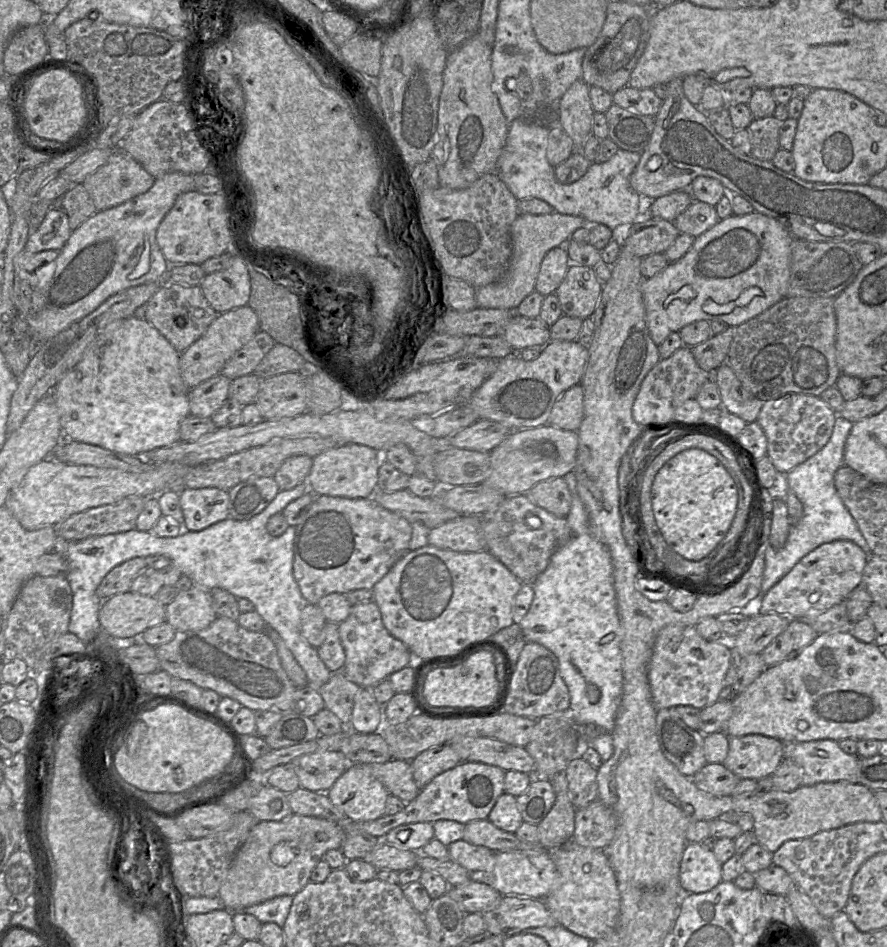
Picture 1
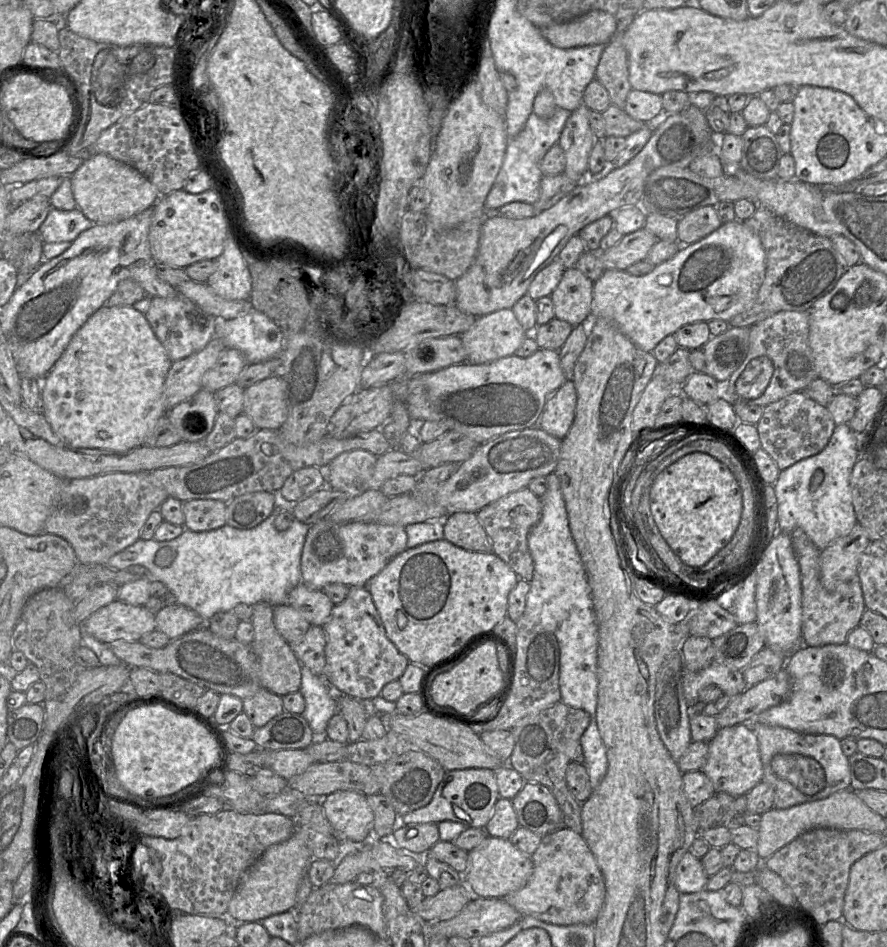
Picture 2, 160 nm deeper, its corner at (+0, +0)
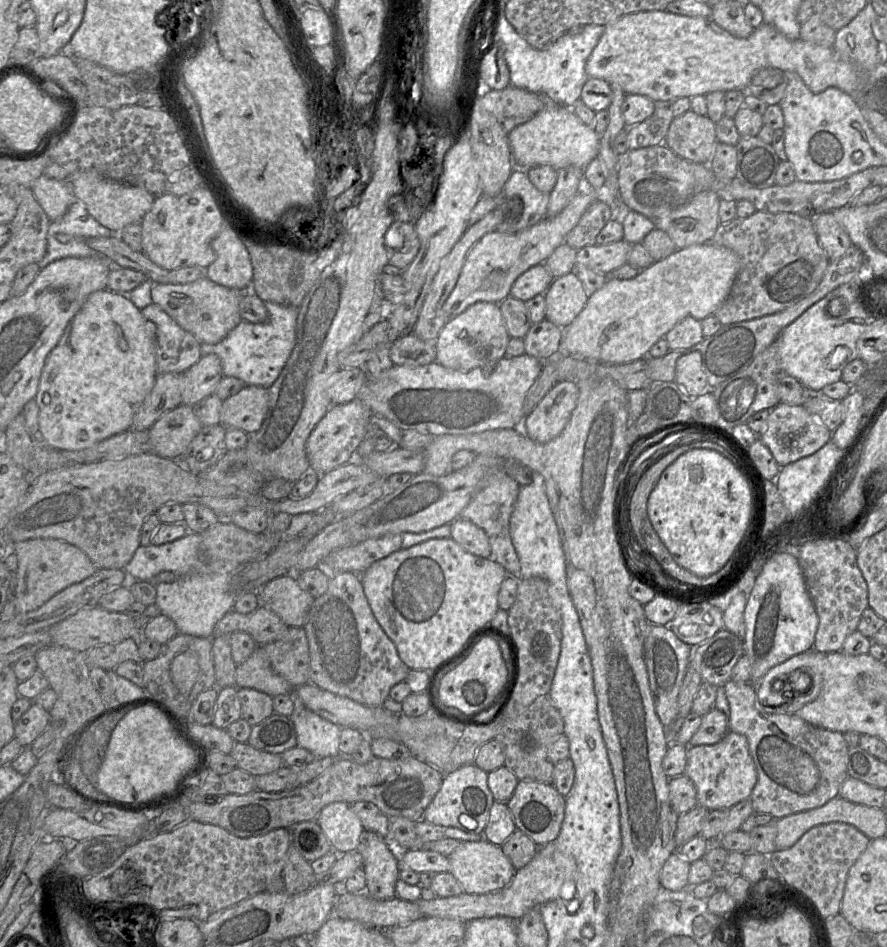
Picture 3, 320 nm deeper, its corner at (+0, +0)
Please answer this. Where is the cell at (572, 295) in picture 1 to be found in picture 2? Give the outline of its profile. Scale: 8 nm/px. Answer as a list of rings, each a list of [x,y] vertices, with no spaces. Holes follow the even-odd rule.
[[[575,266],[567,268],[550,295],[557,319],[570,325],[589,325],[592,319],[593,281]]]

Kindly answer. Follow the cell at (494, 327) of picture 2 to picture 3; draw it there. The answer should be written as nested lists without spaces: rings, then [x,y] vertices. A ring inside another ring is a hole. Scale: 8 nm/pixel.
[[[476,302],[444,325],[436,339],[436,362],[459,371],[469,371],[473,368],[492,369],[506,356],[509,339],[499,305]]]

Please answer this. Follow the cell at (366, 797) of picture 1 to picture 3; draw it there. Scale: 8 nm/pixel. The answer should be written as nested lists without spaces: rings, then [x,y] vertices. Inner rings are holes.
[[[333,802],[326,805],[316,817],[316,822],[334,852],[344,854],[357,850],[364,828],[351,804]]]

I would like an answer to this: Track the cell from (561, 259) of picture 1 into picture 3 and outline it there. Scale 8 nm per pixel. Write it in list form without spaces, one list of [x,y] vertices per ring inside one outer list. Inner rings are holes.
[[[540,263],[522,273],[513,283],[510,296],[526,302],[537,294],[543,294],[554,280],[545,266]]]

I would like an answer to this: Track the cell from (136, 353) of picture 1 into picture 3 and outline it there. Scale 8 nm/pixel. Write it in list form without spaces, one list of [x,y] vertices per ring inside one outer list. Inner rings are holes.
[[[108,289],[98,290],[89,295],[81,310],[73,317],[64,330],[58,344],[49,353],[41,372],[35,402],[39,410],[39,441],[55,450],[78,451],[90,448],[94,444],[121,432],[131,429],[133,417],[144,399],[152,390],[157,377],[155,325],[146,320],[139,308],[128,298],[127,294]]]

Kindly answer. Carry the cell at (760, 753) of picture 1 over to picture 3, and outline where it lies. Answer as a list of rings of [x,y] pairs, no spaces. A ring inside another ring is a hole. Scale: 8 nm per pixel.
[[[728,731],[718,743],[700,745],[686,750],[686,775],[694,783],[698,806],[711,810],[729,810],[750,798],[757,782],[757,771],[744,735]]]

